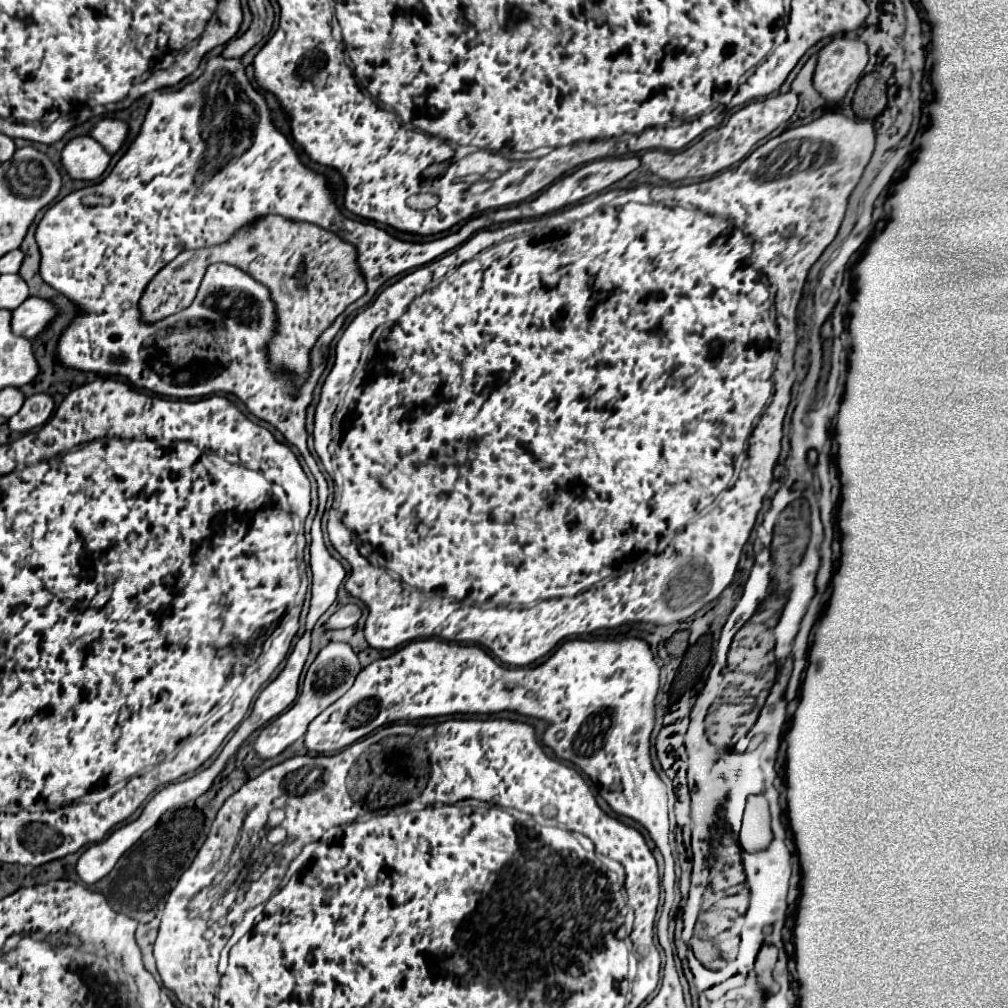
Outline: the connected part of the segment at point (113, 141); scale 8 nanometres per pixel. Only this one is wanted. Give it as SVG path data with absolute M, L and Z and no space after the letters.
M104 118L104 120L100 120L100 122L92 128L90 136L92 136L94 140L98 140L98 142L104 146L106 152L116 154L116 152L122 148L122 144L126 142L126 138L128 138L128 124L122 122L122 120Z

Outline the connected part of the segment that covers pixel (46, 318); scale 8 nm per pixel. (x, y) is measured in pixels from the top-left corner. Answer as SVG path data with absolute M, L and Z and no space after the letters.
M30 296L12 312L12 332L24 338L36 338L56 316L58 308L50 300Z

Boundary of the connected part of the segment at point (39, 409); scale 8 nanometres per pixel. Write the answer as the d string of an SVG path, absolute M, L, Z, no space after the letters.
M34 394L26 398L24 406L16 416L10 418L10 428L14 432L28 432L42 426L54 412L54 398L48 394Z

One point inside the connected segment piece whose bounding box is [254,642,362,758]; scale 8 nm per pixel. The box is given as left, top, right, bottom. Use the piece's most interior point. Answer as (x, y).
(333, 672)

